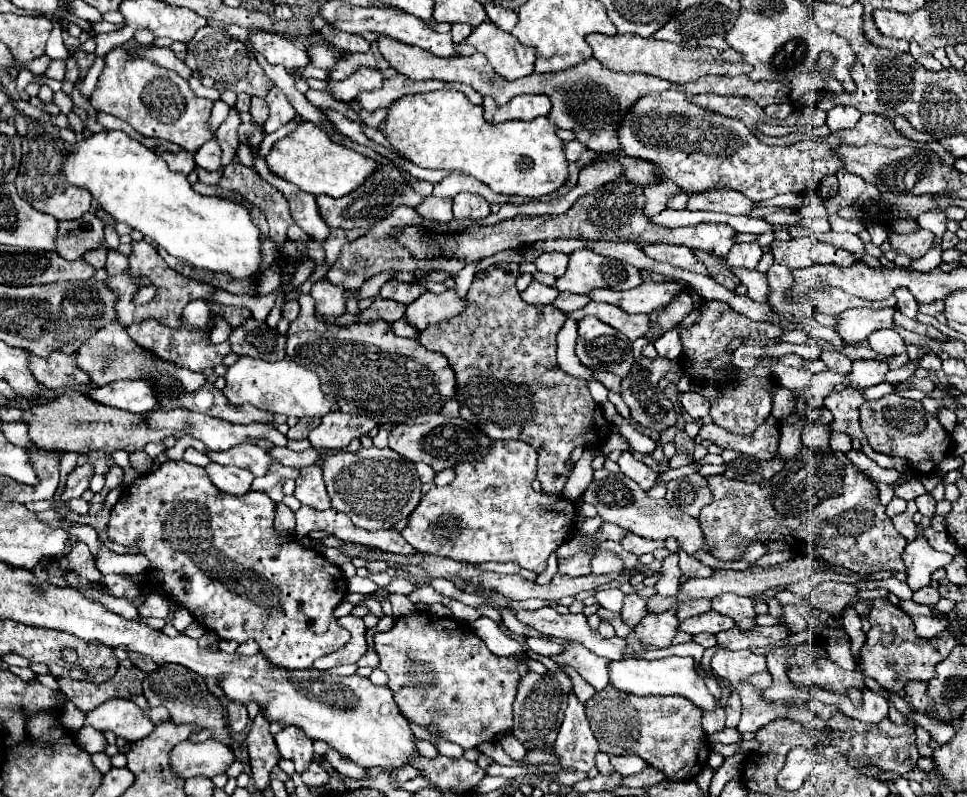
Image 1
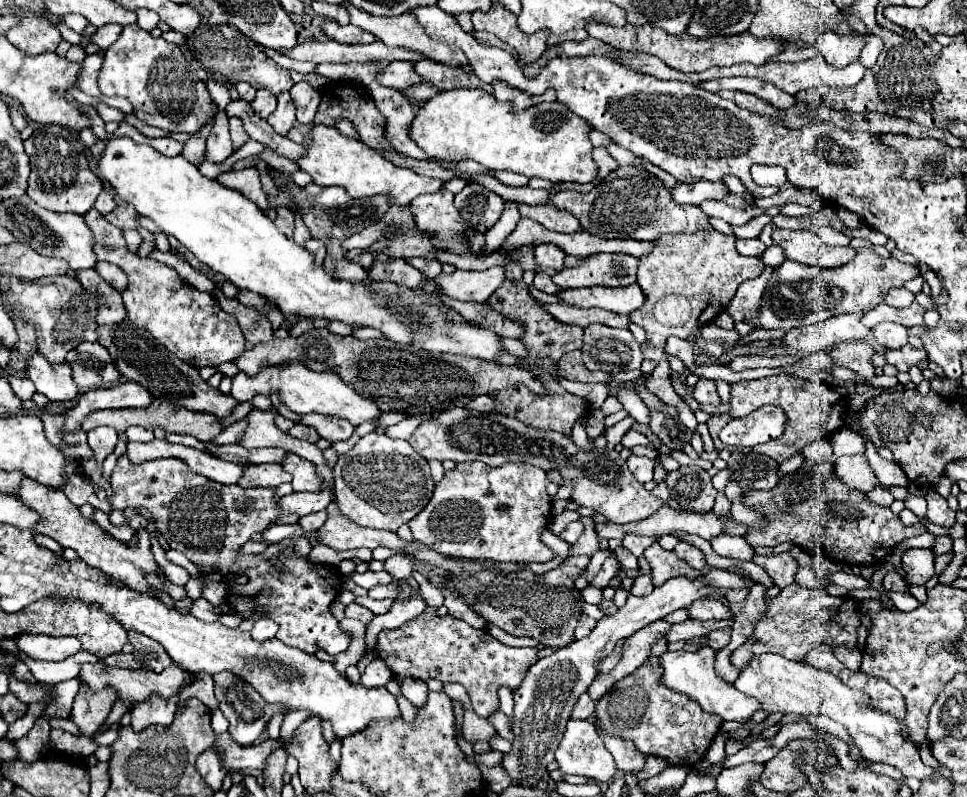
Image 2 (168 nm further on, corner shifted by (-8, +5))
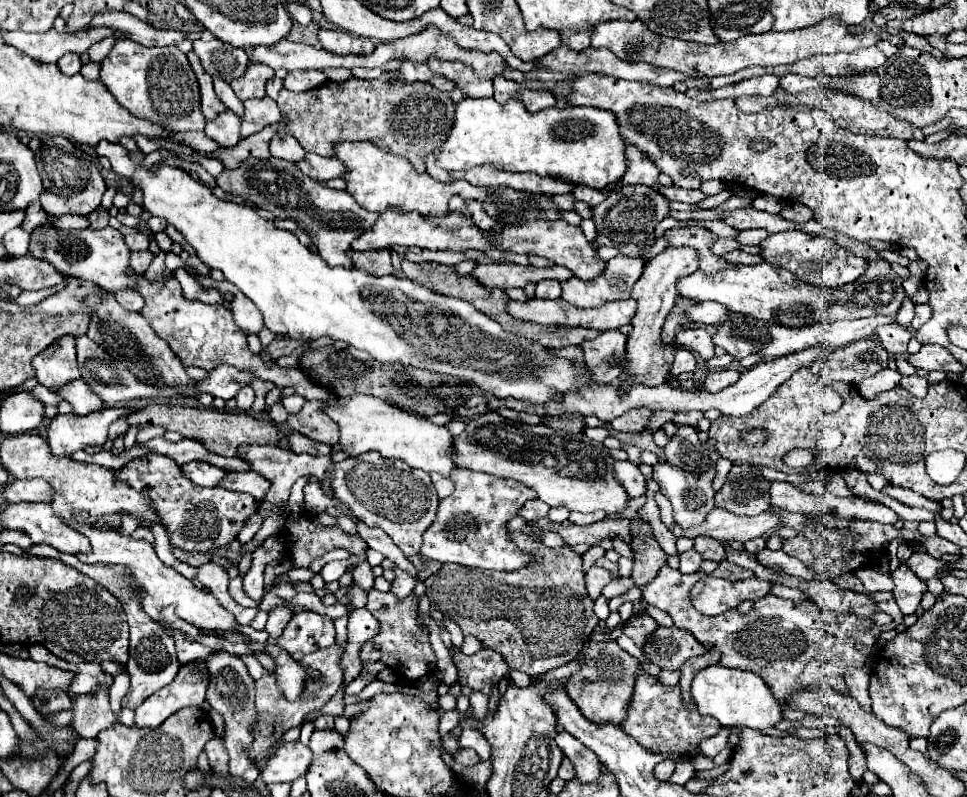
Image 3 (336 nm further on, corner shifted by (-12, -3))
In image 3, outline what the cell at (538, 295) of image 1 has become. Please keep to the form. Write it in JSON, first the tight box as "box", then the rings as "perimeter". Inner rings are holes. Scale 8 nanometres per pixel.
{"box":[536,280,560,298],"perimeter":[[[542,280],[536,284],[536,298],[560,298],[560,282],[558,280]]]}

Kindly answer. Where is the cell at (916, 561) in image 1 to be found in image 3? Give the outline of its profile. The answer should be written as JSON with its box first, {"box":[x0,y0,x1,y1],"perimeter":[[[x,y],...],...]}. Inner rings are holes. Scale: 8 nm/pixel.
{"box":[892,564,928,614],"perimeter":[[[900,564],[896,568],[896,572],[892,572],[892,580],[896,584],[892,594],[894,594],[894,600],[900,606],[902,614],[914,614],[916,608],[920,606],[924,592],[928,590],[926,582],[920,580],[916,576],[916,572],[912,572],[906,564]]]}

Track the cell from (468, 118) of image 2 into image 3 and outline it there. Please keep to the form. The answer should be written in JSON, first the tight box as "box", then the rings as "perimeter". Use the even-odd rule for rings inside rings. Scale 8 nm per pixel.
{"box":[436,98,626,190],"perimeter":[[[464,98],[456,104],[454,126],[436,154],[436,164],[444,170],[492,164],[500,170],[534,172],[538,176],[602,190],[608,182],[616,182],[624,176],[624,146],[626,142],[610,112],[566,106],[544,108],[542,112],[530,114],[518,100],[510,100],[502,106],[494,98]]]}

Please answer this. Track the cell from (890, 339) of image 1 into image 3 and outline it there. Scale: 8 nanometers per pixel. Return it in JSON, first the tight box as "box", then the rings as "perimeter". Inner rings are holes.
{"box":[876,324,912,358],"perimeter":[[[888,324],[888,326],[878,326],[876,334],[890,356],[894,356],[894,358],[906,356],[906,346],[912,338],[912,330],[902,328],[900,324]]]}

